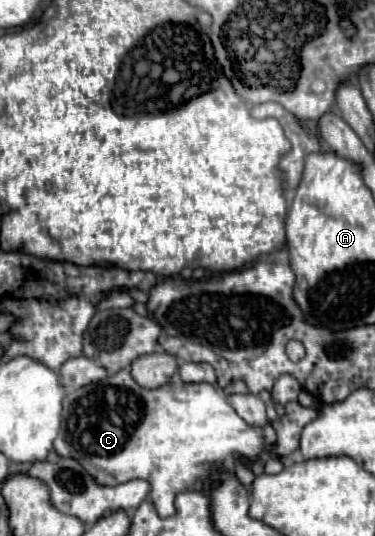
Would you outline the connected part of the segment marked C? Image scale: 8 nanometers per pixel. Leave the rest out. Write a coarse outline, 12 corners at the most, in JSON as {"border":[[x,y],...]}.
{"border":[[128,370],[70,390],[54,446],[98,484],[152,484],[160,516],[226,458],[280,460],[212,384],[156,390]]}

